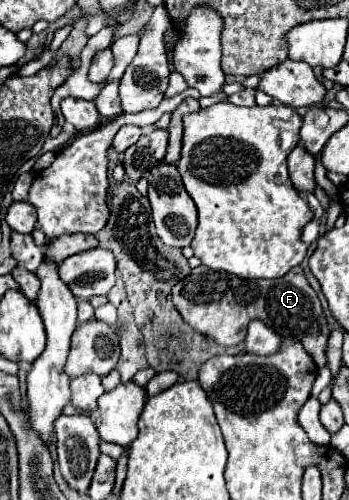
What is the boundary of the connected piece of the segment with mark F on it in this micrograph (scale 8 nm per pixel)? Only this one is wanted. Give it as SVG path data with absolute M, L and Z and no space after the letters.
M201 264L173 286L171 300L189 326L213 338L221 346L235 346L243 342L247 334L247 324L261 318L283 338L299 338L317 366L327 364L325 346L329 338L329 328L323 316L321 302L309 286L301 266L289 270L277 280L243 280L235 274L217 272Z

